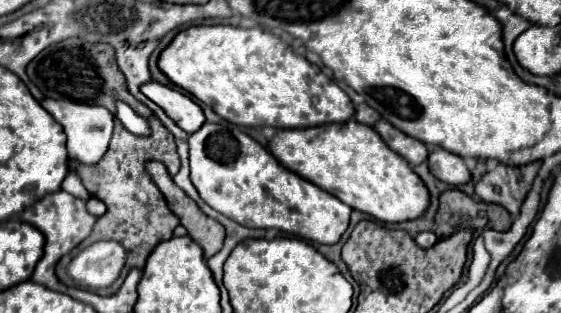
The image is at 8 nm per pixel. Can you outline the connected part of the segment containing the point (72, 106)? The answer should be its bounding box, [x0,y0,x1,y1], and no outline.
[40,99,114,165]

